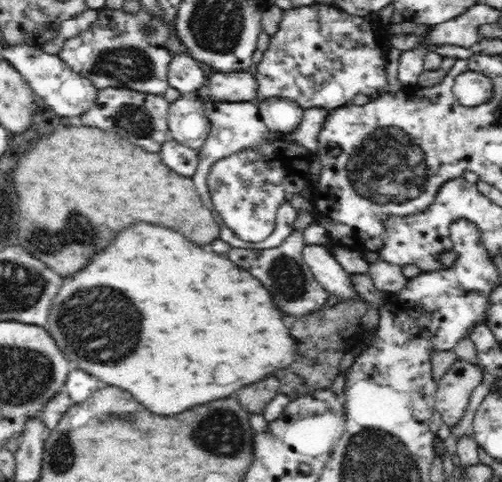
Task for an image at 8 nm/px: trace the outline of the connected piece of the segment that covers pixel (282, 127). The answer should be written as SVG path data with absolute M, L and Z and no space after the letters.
M269 99L257 103L268 128L283 135L295 131L304 116L304 108L288 99Z

